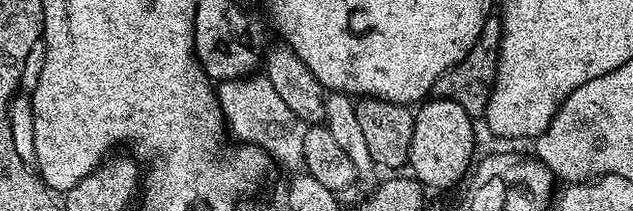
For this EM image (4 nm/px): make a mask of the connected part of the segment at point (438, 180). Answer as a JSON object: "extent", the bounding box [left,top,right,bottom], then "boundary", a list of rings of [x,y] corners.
{"extent":[408,98,475,189],"boundary":[[[440,98],[426,99],[416,109],[413,117],[415,131],[411,134],[408,167],[426,189],[449,188],[461,179],[466,179],[475,160],[473,120],[469,117],[469,112],[470,109],[464,104]]]}

